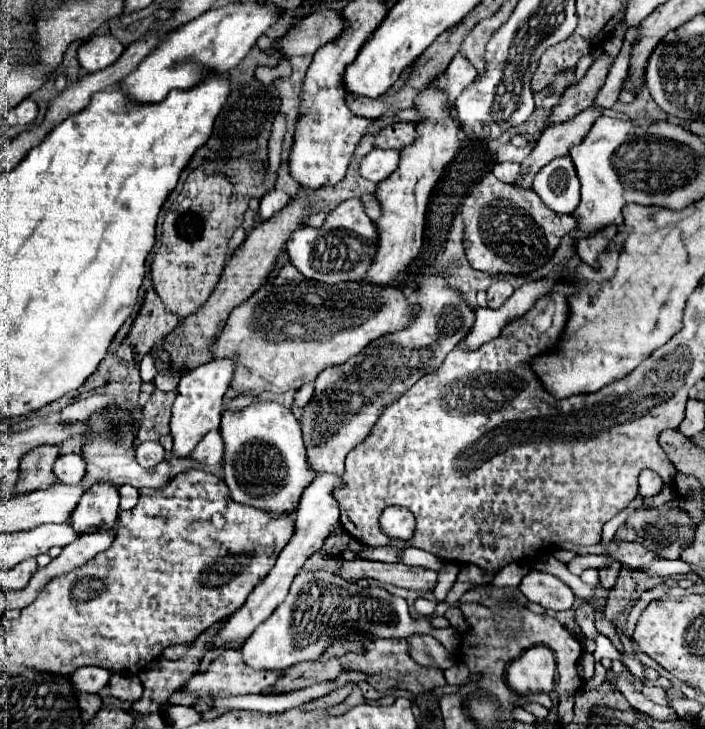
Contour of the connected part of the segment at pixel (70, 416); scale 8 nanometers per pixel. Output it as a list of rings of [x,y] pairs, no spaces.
[[[106,394],[86,396],[86,398],[66,406],[60,412],[60,422],[84,422],[86,416],[94,414],[94,410],[104,410],[104,406],[108,406],[110,402],[112,402],[112,396],[106,396]]]

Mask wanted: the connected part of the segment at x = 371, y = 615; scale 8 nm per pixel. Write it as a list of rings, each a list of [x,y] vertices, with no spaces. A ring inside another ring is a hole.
[[[324,570],[298,572],[286,600],[272,612],[272,616],[266,622],[258,626],[258,630],[254,630],[254,634],[242,646],[242,658],[254,670],[284,670],[304,660],[318,660],[318,656],[326,650],[332,638],[338,638],[350,632],[370,632],[380,638],[408,638],[414,632],[436,634],[426,620],[414,622],[414,618],[408,614],[408,604],[404,598],[398,598],[386,592],[384,588],[374,588],[374,586],[360,588],[356,582],[346,582],[344,578],[338,578],[338,574],[324,572]]]

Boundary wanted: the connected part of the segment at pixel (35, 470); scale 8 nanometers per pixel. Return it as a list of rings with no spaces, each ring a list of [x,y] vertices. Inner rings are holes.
[[[50,444],[36,446],[28,454],[24,454],[20,460],[20,480],[16,486],[16,494],[34,492],[54,484],[56,478],[52,472],[52,464],[58,456],[60,456],[58,448]]]

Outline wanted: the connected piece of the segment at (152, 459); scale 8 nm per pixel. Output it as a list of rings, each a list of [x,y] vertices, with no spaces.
[[[142,442],[136,448],[136,460],[144,468],[154,468],[156,464],[160,464],[164,460],[164,454],[166,452],[160,442]]]

